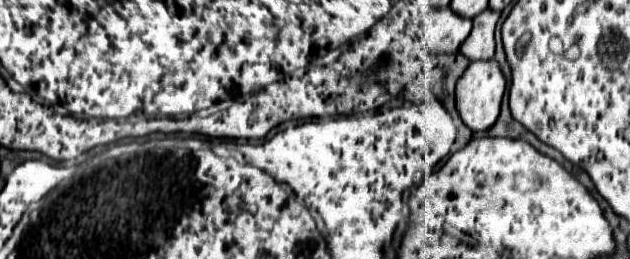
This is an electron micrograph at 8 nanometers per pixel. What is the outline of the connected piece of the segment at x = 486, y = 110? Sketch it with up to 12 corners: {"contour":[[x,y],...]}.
{"contour":[[495,59],[471,61],[455,87],[471,131],[499,115],[505,77]]}

